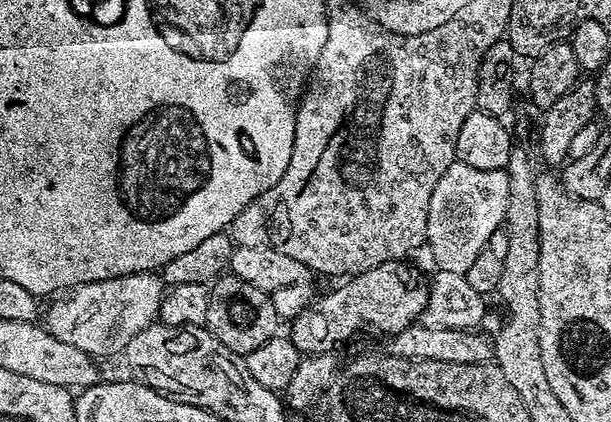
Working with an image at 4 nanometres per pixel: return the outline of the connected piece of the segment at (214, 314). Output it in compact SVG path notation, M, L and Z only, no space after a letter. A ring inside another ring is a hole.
M222 275L212 282L209 290L211 308L207 311L205 325L231 351L239 354L255 351L255 347L263 347L267 339L278 336L279 318L273 298L259 287L247 283L247 279L239 279L232 275Z

